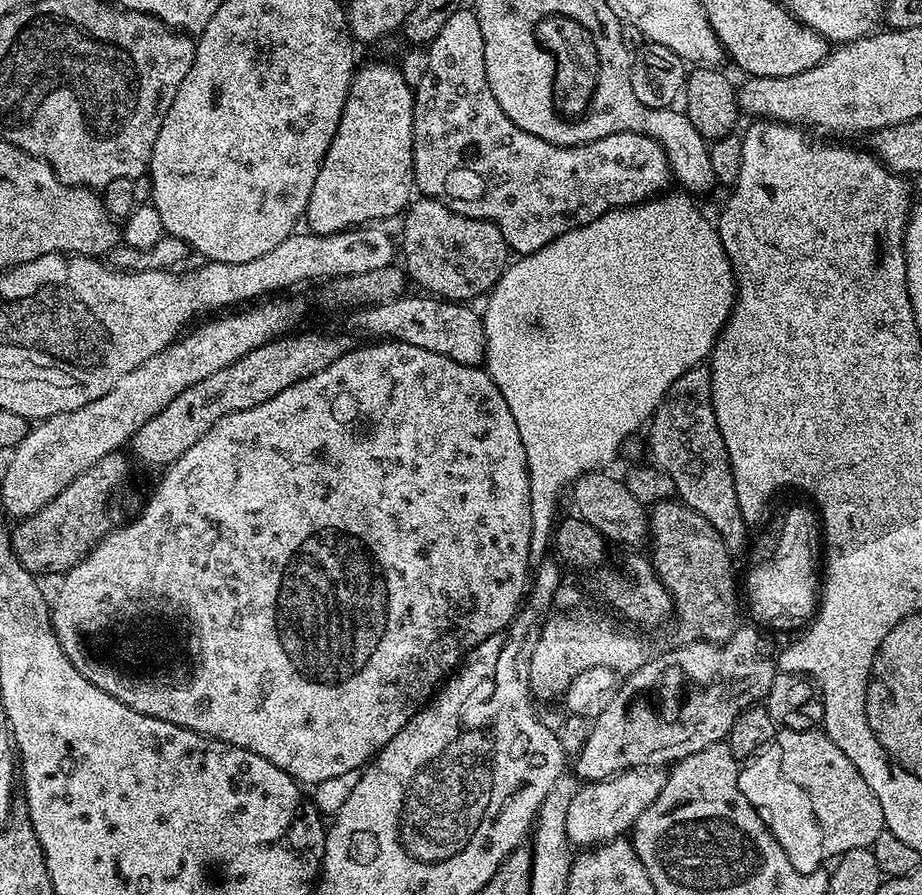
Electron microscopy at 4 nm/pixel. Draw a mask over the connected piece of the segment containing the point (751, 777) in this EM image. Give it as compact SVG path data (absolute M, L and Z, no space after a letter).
M781 727L772 737L771 744L755 753L740 768L738 786L742 794L746 794L746 802L750 802L762 822L766 822L778 846L786 850L790 866L802 874L821 871L823 864L820 863L823 860L831 861L855 848L871 848L878 834L886 831L882 806L878 806L874 790L866 786L866 778L858 774L854 762L850 762L850 758L846 758L846 754L834 746L828 733L823 730L815 732L812 728Z

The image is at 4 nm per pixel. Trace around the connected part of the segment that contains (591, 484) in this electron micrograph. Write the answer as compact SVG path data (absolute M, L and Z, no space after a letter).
M607 471L583 472L577 480L572 481L572 504L576 507L575 515L590 524L601 533L605 541L613 544L640 544L649 539L650 516L645 505L626 490L623 479L607 476Z

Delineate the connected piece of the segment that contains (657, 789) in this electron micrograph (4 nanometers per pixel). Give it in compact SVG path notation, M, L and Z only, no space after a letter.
M628 768L608 780L594 780L577 787L574 798L570 801L570 810L566 813L568 843L587 850L597 844L604 844L607 840L621 839L635 826L642 810L646 810L646 806L650 806L650 802L654 802L654 798L662 794L664 778L665 773L658 768Z

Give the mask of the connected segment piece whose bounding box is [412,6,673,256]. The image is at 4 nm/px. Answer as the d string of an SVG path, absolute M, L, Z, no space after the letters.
M460 6L456 12L452 13L450 18L447 19L445 26L439 31L438 36L433 38L432 42L427 45L427 50L430 66L426 69L426 75L422 78L422 82L414 89L414 130L412 131L414 170L412 174L415 187L418 189L421 197L429 200L440 200L452 212L457 212L466 218L474 218L475 220L489 220L491 224L498 226L502 238L513 253L520 256L528 256L531 252L542 250L542 246L554 242L554 238L558 238L578 226L586 226L590 222L602 218L608 211L638 205L653 197L657 197L668 188L666 187L668 180L670 184L670 181L673 179L672 167L668 165L668 159L662 150L662 146L642 134L619 132L618 134L610 134L606 138L598 138L589 144L575 144L567 148L566 146L558 146L557 144L546 142L542 138L538 138L518 126L514 126L514 122L510 122L510 118L506 118L502 106L498 106L498 102L490 90L490 82L486 82L482 26L478 26L478 18L471 7Z

